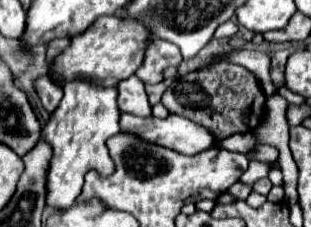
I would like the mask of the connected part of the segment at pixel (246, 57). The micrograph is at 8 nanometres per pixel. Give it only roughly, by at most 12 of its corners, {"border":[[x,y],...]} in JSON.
{"border":[[232,49],[210,59],[238,63],[260,79],[266,95],[276,93],[266,53]]}

